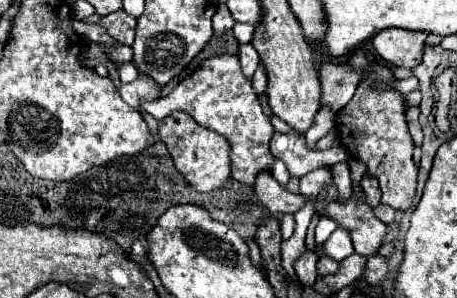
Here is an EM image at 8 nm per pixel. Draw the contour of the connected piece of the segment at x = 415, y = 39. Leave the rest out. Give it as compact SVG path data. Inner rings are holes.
M384 29L380 31L372 43L376 55L392 67L416 67L422 59L424 39L428 33L424 31L408 31L408 29Z

